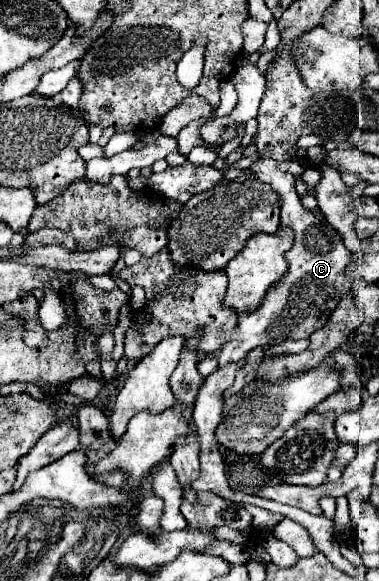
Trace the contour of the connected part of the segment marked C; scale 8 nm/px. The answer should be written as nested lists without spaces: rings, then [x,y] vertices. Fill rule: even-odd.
[[[258,159],[256,163],[252,163],[252,169],[254,169],[258,179],[262,179],[264,183],[268,183],[276,191],[276,195],[280,199],[280,211],[282,211],[280,225],[294,231],[294,245],[286,253],[286,259],[290,263],[288,265],[288,275],[278,283],[278,287],[272,287],[272,291],[268,291],[268,295],[264,297],[264,303],[252,315],[242,315],[240,317],[238,327],[234,331],[234,339],[228,341],[218,353],[218,365],[220,367],[224,367],[228,363],[238,363],[240,359],[246,357],[246,353],[252,347],[262,347],[262,345],[270,345],[270,343],[282,343],[286,339],[296,339],[296,337],[298,339],[308,339],[316,329],[324,327],[324,323],[330,319],[330,315],[336,309],[342,295],[346,295],[352,289],[352,281],[346,275],[346,265],[350,263],[348,249],[344,247],[340,235],[330,227],[330,223],[326,223],[326,219],[322,215],[316,215],[316,213],[302,207],[302,203],[300,203],[300,199],[296,195],[296,189],[294,189],[294,175],[282,173],[274,159]],[[290,309],[298,309],[298,321],[292,319]]]

